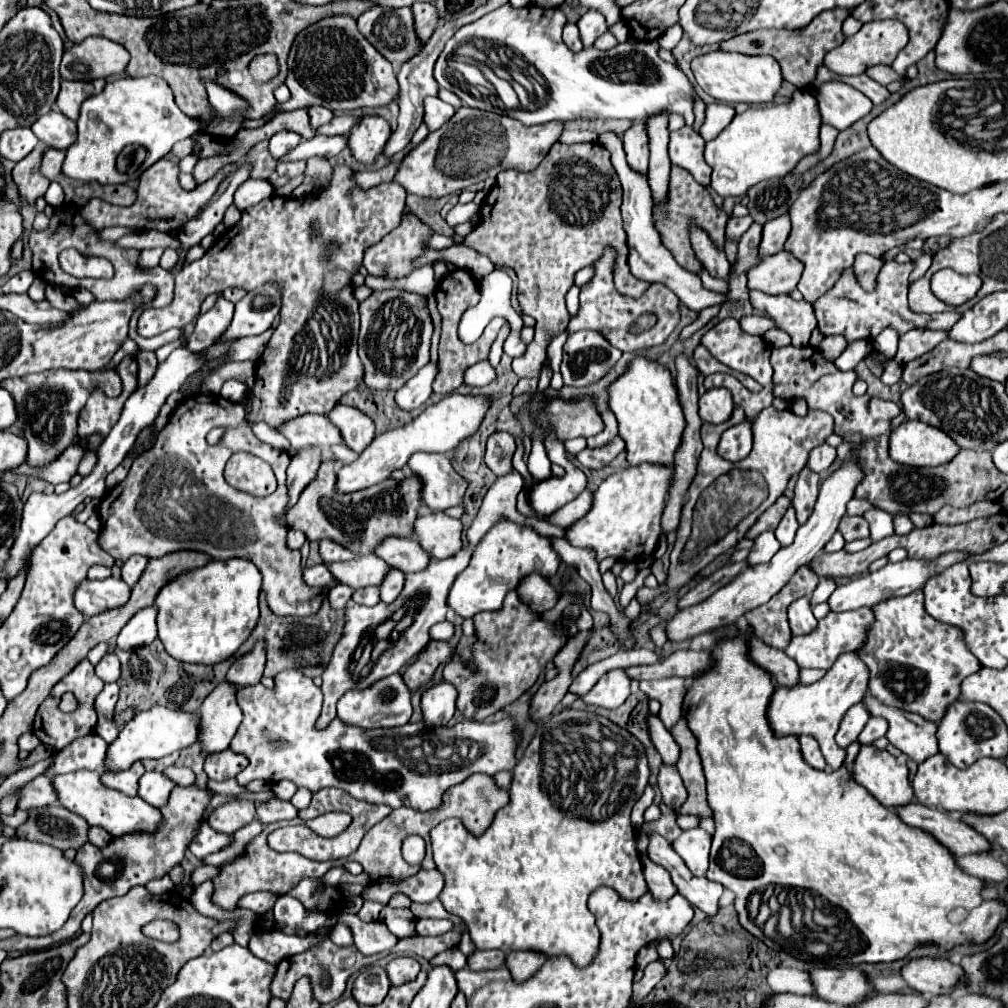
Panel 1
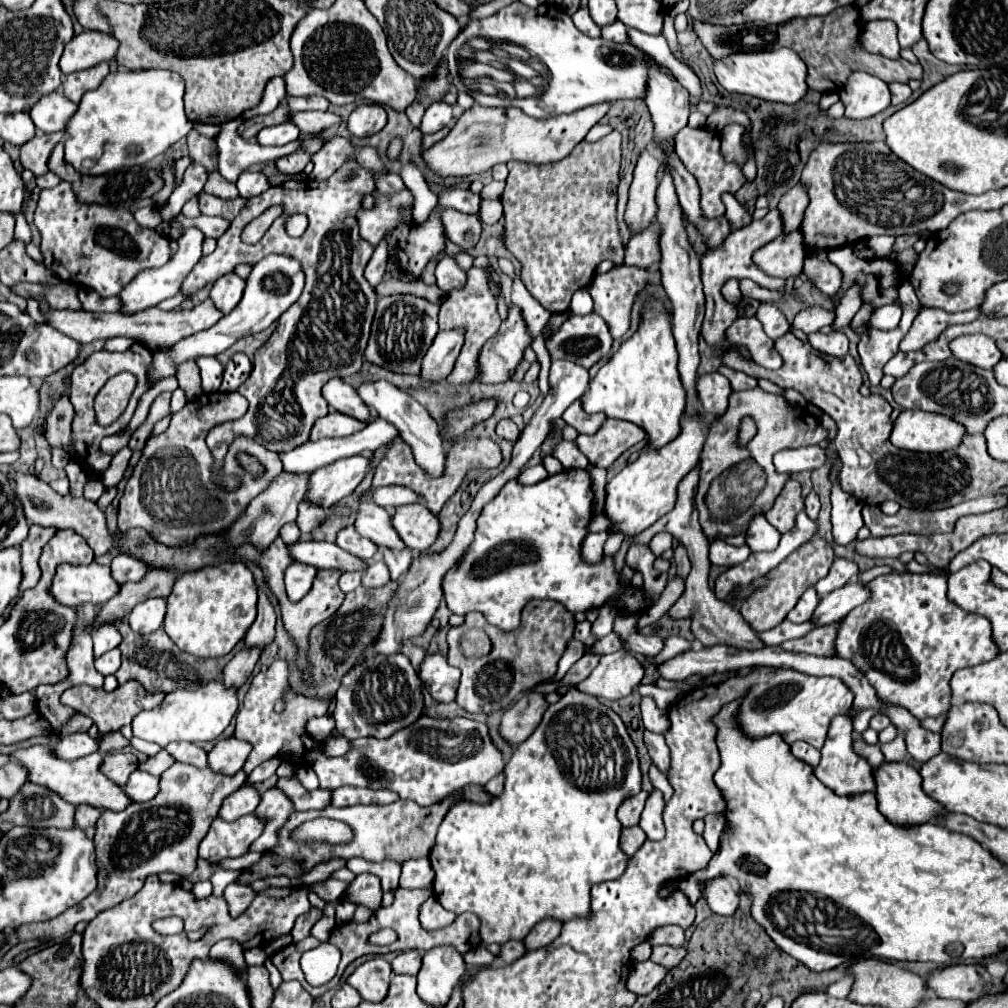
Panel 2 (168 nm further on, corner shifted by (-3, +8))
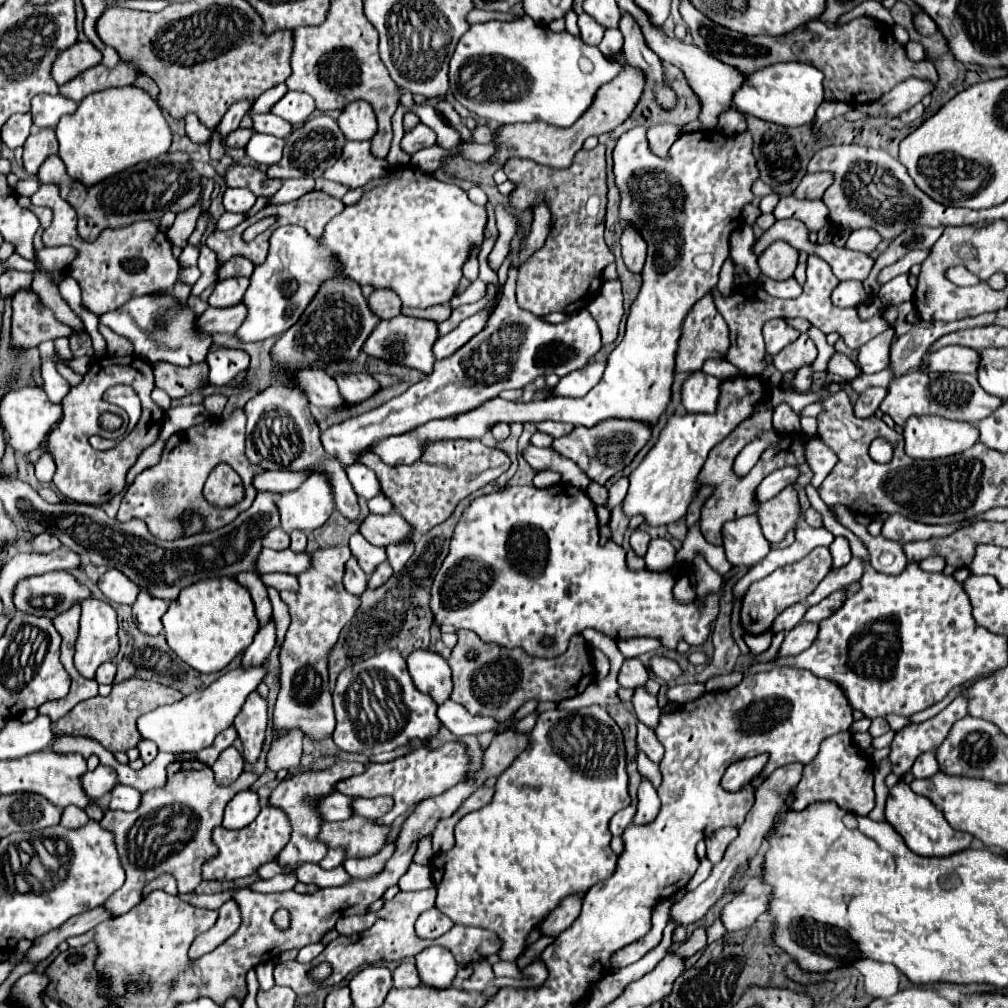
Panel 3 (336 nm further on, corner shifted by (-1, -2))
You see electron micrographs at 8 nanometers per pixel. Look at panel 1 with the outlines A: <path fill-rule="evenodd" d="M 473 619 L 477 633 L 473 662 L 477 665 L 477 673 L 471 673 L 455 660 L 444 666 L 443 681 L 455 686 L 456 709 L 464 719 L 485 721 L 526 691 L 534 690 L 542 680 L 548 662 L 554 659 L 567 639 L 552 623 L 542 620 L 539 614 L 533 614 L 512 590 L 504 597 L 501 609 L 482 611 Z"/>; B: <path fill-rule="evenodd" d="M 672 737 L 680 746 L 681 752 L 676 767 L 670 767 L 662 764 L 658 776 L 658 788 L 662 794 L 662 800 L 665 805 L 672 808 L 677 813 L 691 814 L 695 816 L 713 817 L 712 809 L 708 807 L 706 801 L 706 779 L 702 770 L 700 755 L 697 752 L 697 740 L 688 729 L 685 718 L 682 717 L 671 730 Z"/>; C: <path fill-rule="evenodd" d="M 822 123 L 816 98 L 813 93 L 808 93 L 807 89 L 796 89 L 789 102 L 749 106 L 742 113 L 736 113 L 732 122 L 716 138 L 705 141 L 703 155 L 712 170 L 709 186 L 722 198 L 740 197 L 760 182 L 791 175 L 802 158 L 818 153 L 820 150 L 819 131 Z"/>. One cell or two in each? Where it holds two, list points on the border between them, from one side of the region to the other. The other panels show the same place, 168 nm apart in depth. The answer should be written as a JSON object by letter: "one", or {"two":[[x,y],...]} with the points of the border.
{"A":"one","B":{"two":[[676,767],[686,791],[686,799],[676,811]]},"C":"one"}

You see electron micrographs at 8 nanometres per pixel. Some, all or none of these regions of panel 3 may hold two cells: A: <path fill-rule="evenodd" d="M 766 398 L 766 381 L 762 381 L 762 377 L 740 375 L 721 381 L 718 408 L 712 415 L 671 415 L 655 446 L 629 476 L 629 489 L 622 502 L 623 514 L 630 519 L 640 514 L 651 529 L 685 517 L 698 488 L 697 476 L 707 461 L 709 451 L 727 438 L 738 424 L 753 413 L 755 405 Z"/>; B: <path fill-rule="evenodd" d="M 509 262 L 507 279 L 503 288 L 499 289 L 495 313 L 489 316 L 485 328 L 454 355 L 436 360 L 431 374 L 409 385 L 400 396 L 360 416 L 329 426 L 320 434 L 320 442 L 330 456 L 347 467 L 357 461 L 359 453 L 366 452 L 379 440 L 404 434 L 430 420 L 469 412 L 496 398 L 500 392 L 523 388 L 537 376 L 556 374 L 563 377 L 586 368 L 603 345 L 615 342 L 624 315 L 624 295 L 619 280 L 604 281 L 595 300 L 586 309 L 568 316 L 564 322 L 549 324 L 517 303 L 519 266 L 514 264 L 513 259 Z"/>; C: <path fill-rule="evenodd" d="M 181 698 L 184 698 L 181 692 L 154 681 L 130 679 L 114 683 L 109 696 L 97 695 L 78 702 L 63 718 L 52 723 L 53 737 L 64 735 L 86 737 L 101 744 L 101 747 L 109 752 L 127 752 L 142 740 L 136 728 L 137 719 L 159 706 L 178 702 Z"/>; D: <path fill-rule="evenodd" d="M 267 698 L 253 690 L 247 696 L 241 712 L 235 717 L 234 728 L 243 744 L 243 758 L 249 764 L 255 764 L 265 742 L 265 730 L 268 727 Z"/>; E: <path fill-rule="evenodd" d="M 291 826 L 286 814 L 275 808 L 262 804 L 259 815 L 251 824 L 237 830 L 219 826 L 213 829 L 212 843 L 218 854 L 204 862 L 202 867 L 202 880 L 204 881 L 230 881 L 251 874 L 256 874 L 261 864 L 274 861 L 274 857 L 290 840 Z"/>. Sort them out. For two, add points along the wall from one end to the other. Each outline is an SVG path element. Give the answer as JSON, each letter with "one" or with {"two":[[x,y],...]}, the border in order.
{"A":"one","B":{"two":[[585,309],[596,321],[603,344]]},"C":"one","D":"one","E":"one"}

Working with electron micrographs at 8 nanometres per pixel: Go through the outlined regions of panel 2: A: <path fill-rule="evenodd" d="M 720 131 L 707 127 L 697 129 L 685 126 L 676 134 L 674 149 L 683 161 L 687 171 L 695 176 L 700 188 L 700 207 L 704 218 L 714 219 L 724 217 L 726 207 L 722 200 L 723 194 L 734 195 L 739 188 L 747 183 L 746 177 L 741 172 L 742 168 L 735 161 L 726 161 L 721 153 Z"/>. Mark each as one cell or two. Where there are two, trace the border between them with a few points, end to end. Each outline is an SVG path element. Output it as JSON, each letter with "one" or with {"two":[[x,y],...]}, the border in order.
{"A":"one"}

